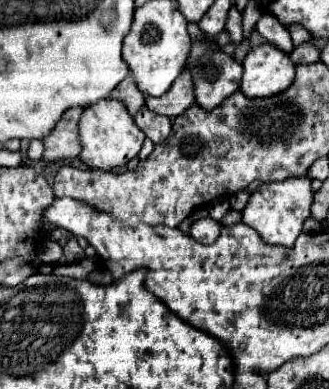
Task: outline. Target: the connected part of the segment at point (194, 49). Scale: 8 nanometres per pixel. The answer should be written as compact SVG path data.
M192 41L184 69L190 69L194 79L194 103L208 111L238 91L242 79L242 67L224 51L210 51L206 41Z

